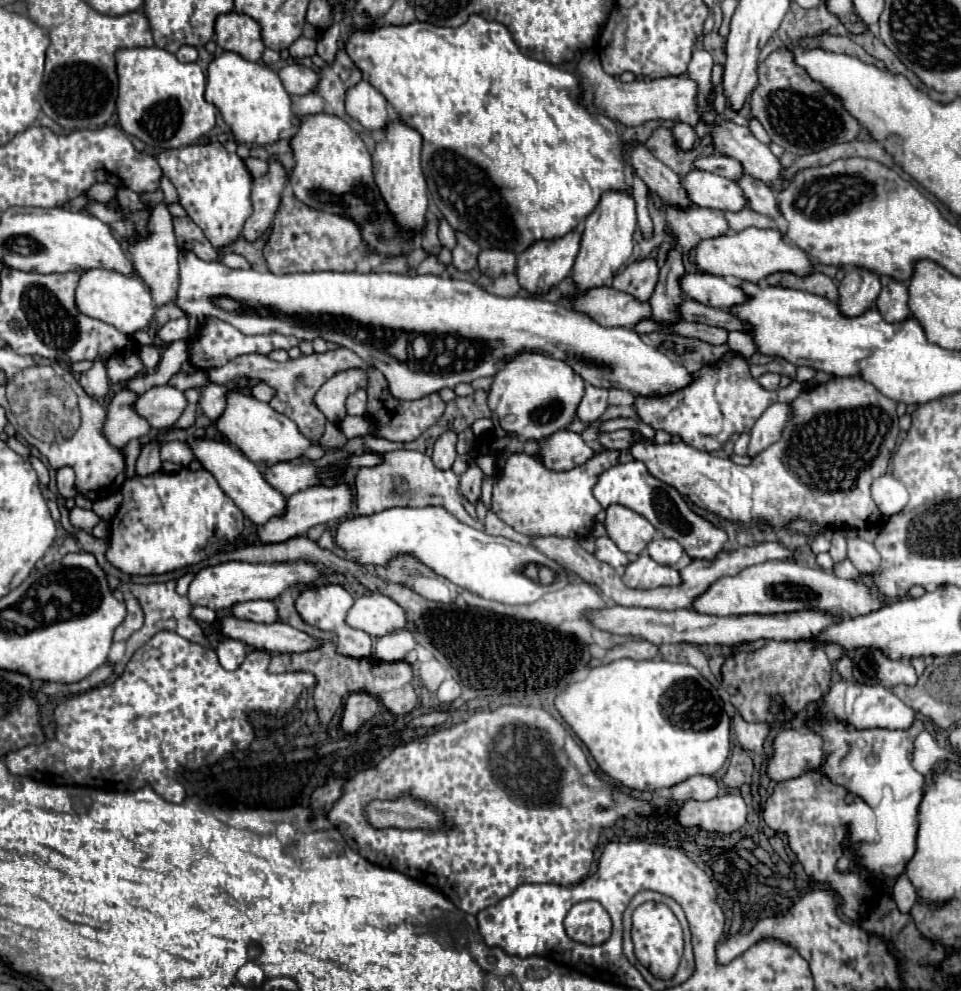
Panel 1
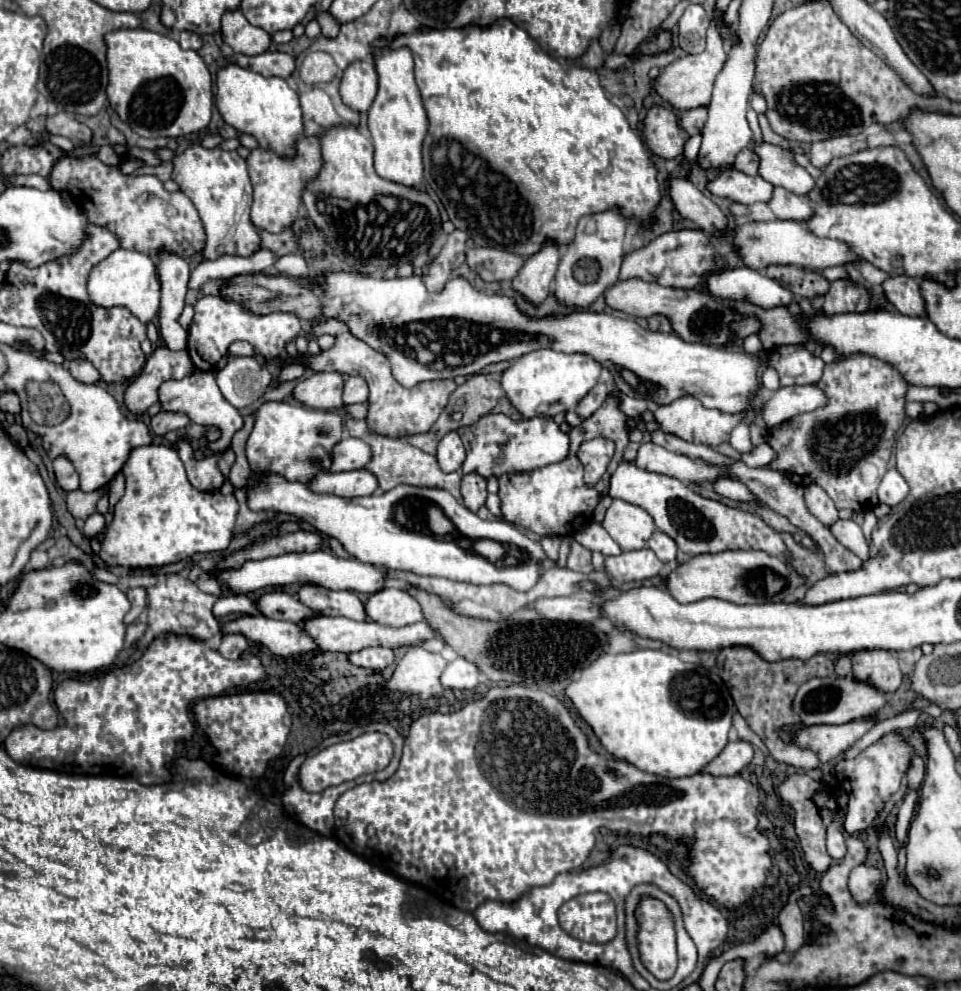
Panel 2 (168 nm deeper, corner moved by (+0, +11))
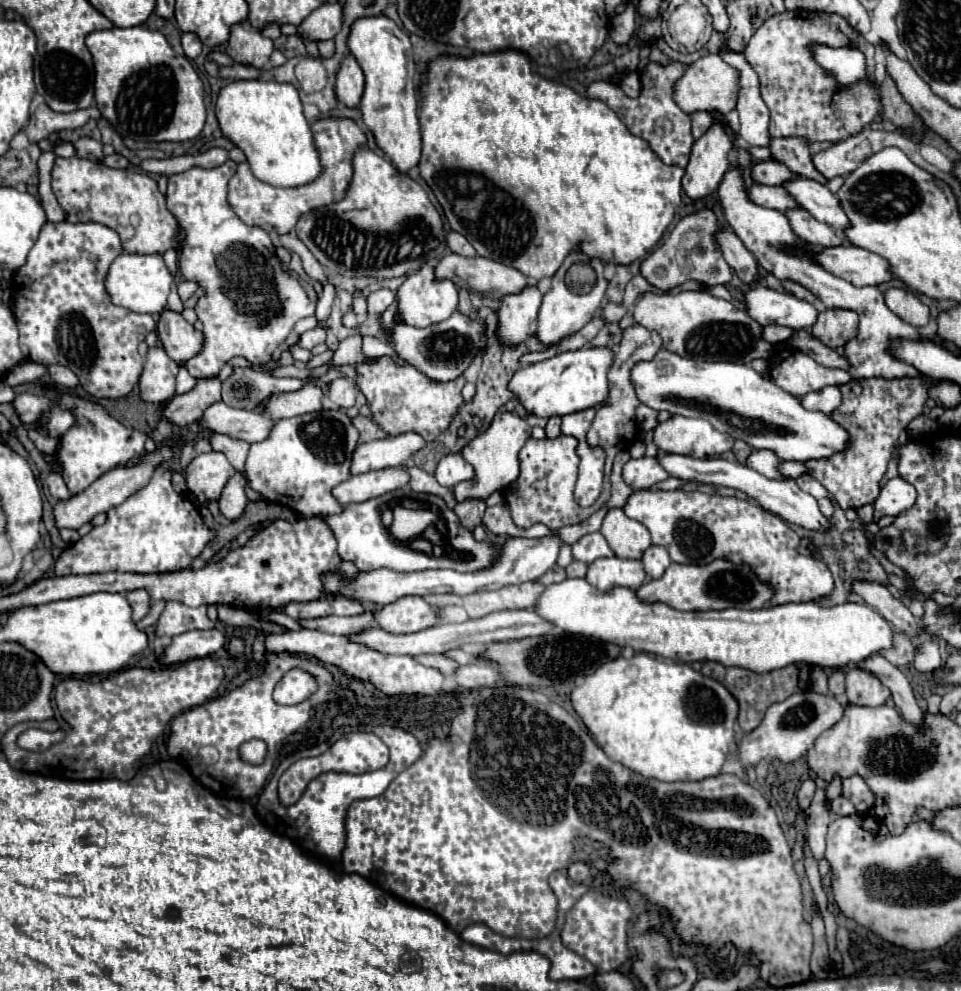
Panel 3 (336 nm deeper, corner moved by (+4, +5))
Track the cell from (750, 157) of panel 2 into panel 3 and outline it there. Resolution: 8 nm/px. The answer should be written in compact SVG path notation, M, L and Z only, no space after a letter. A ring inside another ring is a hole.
M769 159L769 161L753 161L751 179L763 185L781 185L783 181L795 177L785 165Z

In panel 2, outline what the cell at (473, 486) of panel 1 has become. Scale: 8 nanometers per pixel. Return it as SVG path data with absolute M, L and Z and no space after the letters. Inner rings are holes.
M477 473L463 475L461 495L463 495L463 505L469 511L477 513L477 509L483 507L485 499L487 499L487 481L481 475L477 475Z

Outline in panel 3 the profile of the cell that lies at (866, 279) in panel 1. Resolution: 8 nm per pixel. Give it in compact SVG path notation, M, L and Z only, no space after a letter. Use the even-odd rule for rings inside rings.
M827 309L819 313L817 323L811 327L813 335L819 337L827 347L843 347L845 341L857 335L859 317L851 309Z

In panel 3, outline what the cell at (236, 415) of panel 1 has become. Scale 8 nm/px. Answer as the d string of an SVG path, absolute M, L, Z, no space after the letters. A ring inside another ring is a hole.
M317 411L291 419L279 419L269 439L253 443L245 463L249 487L269 503L279 503L301 517L325 517L343 511L331 489L349 479L351 453L357 445L357 429L343 411Z

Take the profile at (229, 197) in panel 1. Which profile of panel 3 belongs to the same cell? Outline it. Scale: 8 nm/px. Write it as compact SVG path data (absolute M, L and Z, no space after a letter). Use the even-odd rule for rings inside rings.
M227 161L227 163L223 163L223 165L219 165L219 167L213 167L213 169L203 169L203 167L191 167L191 169L187 169L187 171L183 171L183 173L177 173L177 175L171 175L169 177L169 185L167 185L167 209L177 217L177 221L181 223L181 227L187 231L187 243L183 245L183 249L181 249L181 255L179 255L179 271L183 273L183 277L185 279L189 279L189 281L197 281L203 289L205 289L205 295L197 301L197 305L195 305L195 311L197 311L197 317L199 317L199 321L203 323L203 335L205 335L205 347L201 349L201 355L195 355L193 359L189 359L187 361L187 371L195 377L195 379L207 379L207 377L215 377L217 373L219 373L219 369L231 359L231 357L235 357L235 355L241 355L241 357L247 357L251 363L255 363L255 365L267 365L269 361L271 361L271 355L273 355L273 351L277 349L277 345L291 333L291 329L293 329L293 325L299 321L299 319L303 319L303 317L309 317L309 315L315 315L315 303L307 297L307 293L303 291L303 287L299 285L299 281L297 279L291 279L283 269L281 269L281 261L275 257L275 249L273 249L273 245L271 245L271 239L269 239L269 235L263 231L263 229L259 229L259 227L249 227L249 225L245 225L239 217L237 217L237 213L229 207L229 203L227 203L227 183L229 183L229 179L235 175L235 169L237 169L237 163L235 161Z

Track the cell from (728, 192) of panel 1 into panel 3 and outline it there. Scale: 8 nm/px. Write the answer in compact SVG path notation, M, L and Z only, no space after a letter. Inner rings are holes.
M757 183L757 185L747 189L747 195L753 203L757 203L761 207L767 207L767 209L775 209L775 211L797 207L793 197L783 187L769 187L769 185L759 185Z

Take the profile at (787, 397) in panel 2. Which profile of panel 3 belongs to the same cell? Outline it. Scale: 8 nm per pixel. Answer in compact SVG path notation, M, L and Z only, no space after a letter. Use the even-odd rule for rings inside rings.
M825 387L821 391L813 391L809 395L803 395L801 403L805 403L805 409L809 409L809 411L831 413L841 403L841 393L837 387Z

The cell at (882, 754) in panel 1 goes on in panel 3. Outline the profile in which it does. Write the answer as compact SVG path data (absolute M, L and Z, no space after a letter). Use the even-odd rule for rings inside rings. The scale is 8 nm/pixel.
M851 775L849 779L843 779L843 797L855 805L859 817L869 815L875 803L875 795L873 791L869 791L869 785L865 783L865 779L861 779L861 775Z

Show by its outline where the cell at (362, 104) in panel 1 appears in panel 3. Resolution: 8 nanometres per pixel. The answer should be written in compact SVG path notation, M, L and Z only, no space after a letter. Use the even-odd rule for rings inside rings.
M347 55L337 73L337 85L335 85L337 99L347 107L359 107L363 89L365 89L365 75L355 57Z

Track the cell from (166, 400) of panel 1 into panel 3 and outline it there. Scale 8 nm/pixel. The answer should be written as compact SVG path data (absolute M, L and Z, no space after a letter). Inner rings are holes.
M217 401L205 409L205 415L199 419L199 427L207 431L223 433L231 439L243 439L247 443L263 441L271 427L273 419L269 419L263 411L243 411Z

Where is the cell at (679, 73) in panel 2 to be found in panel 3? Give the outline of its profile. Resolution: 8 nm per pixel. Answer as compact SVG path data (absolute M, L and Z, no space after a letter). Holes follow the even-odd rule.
M705 55L691 63L681 79L677 79L675 89L673 89L673 99L675 103L685 111L685 113L695 113L695 111L721 111L729 113L737 105L737 71L729 67L719 55Z

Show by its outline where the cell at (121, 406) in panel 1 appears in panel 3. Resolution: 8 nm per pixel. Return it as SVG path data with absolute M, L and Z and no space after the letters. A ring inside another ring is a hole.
M153 347L147 353L147 361L139 379L139 395L149 403L163 403L175 395L175 377L179 365L169 359L163 347Z

